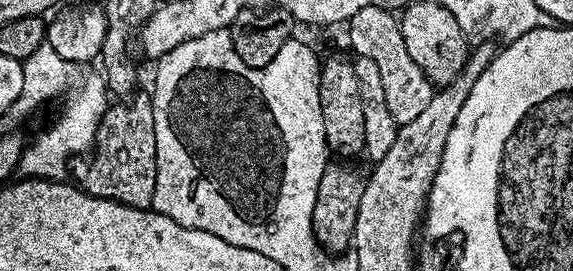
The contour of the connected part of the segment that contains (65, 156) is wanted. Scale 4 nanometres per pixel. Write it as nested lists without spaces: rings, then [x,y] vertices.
[[[92,76],[72,97],[64,108],[64,113],[52,124],[49,132],[44,132],[33,144],[29,143],[20,155],[19,171],[28,178],[63,181],[68,172],[68,159],[78,152],[87,153],[96,143],[96,131],[104,111],[110,107],[110,96],[103,79]]]

